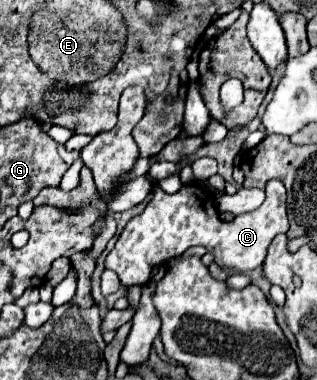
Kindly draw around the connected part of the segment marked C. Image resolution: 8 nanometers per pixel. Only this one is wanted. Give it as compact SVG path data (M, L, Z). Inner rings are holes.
M280 180L268 182L266 200L260 208L240 214L232 222L224 222L218 216L214 196L198 184L184 184L176 194L166 194L162 188L154 186L150 196L152 200L144 206L144 210L124 226L116 246L108 252L104 262L106 268L118 274L124 286L148 284L154 266L166 264L190 246L204 246L210 254L214 254L214 264L226 272L252 272L264 262L272 238L288 230L286 188Z

